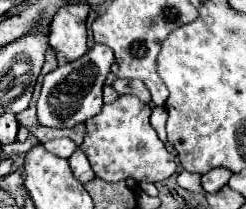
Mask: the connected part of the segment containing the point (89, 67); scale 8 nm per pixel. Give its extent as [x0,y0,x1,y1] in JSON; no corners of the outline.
[37,44,115,128]

